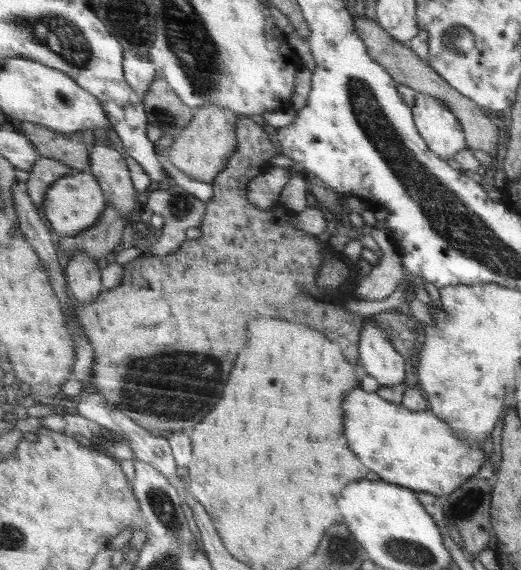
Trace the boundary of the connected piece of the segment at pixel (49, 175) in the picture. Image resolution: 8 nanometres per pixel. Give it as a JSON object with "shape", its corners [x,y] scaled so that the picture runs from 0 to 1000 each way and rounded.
{"shape":[[[86,275],[73,277],[56,302],[58,311],[48,319],[56,347],[67,360],[69,370],[73,361],[84,358],[86,339],[100,328],[104,318],[115,316],[136,302],[136,293],[115,282]]]}

